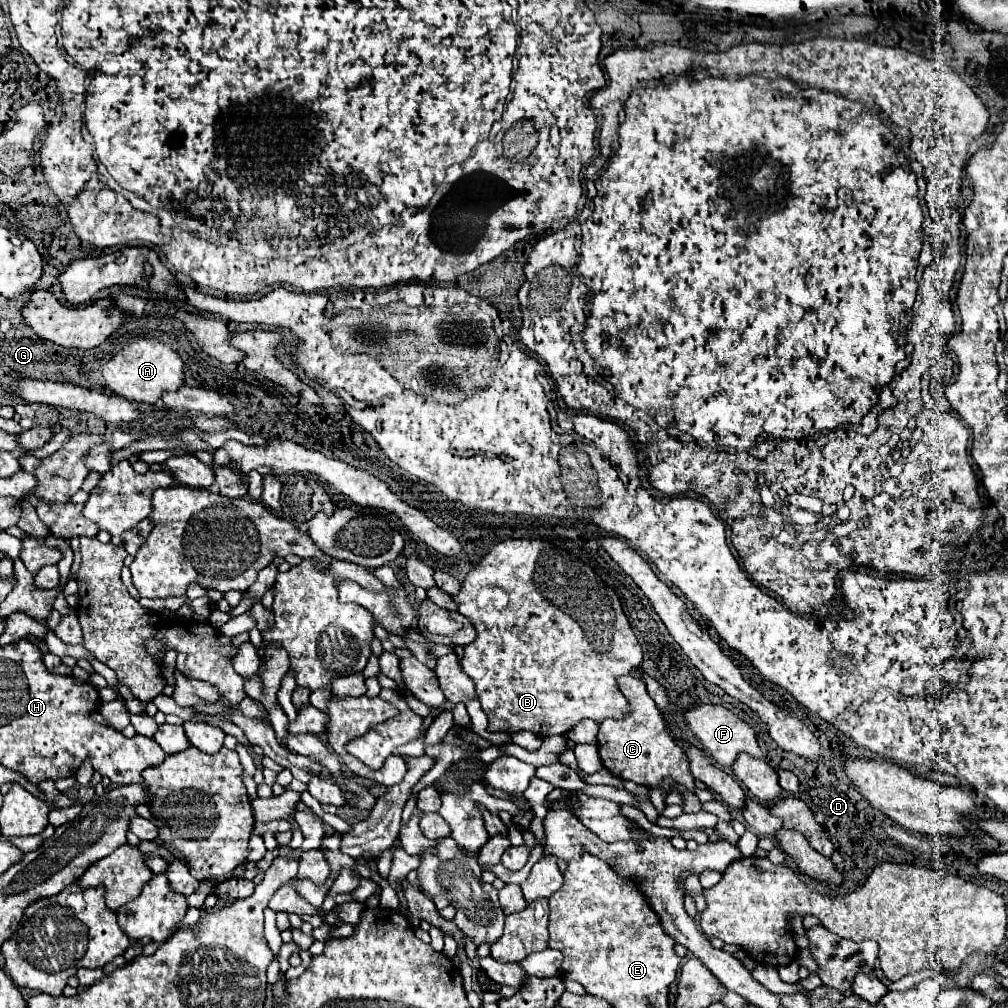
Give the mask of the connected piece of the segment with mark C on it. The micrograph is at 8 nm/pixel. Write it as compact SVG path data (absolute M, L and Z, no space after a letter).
M625 674L617 678L617 686L631 702L631 712L623 720L603 720L599 724L597 744L599 744L603 766L613 776L621 780L631 780L647 788L661 788L663 780L671 778L675 786L695 792L695 778L689 772L689 760L685 752L669 736L665 728L665 720L659 708L655 706L655 702L649 698L643 680L635 678L633 674Z

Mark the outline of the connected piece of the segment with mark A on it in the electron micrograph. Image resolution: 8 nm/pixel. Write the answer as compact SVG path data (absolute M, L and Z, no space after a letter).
M147 336L131 342L121 352L117 352L105 366L103 366L103 378L105 384L117 394L131 402L147 402L155 404L157 398L163 392L181 388L185 370L181 356L169 348L165 342L161 342L157 336Z

